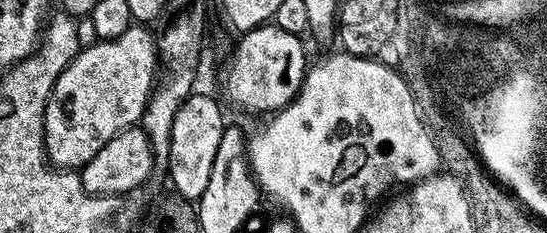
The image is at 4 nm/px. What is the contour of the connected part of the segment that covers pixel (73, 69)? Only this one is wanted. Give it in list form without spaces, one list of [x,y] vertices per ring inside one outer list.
[[[134,24],[131,25],[130,29],[125,30],[125,32],[122,33],[122,35],[118,38],[108,38],[105,40],[94,40],[91,41],[91,46],[87,48],[82,48],[79,49],[78,54],[76,57],[74,57],[71,62],[69,62],[69,64],[67,64],[67,66],[64,67],[64,69],[62,70],[62,75],[60,75],[59,79],[56,80],[55,82],[55,86],[54,86],[54,90],[51,92],[50,94],[50,98],[47,100],[47,104],[46,104],[46,114],[43,116],[43,132],[45,134],[45,156],[47,159],[49,159],[49,161],[51,163],[53,163],[53,165],[55,167],[57,167],[57,169],[60,170],[67,170],[67,171],[73,171],[75,168],[81,168],[84,166],[87,166],[87,164],[89,164],[90,161],[93,160],[93,158],[96,156],[96,152],[100,152],[100,148],[104,148],[104,144],[108,144],[109,142],[113,141],[114,139],[117,139],[119,137],[119,135],[121,135],[123,132],[121,132],[121,130],[126,130],[129,128],[130,125],[135,123],[137,123],[139,121],[139,119],[141,119],[142,113],[145,110],[145,106],[146,106],[146,101],[147,99],[150,97],[151,93],[152,93],[152,87],[155,85],[154,82],[154,65],[157,64],[158,62],[158,58],[156,55],[154,55],[154,44],[155,44],[155,48],[156,48],[156,42],[154,39],[154,42],[152,39],[150,39],[150,34],[148,31],[149,29],[143,28],[141,25],[138,24]]]

